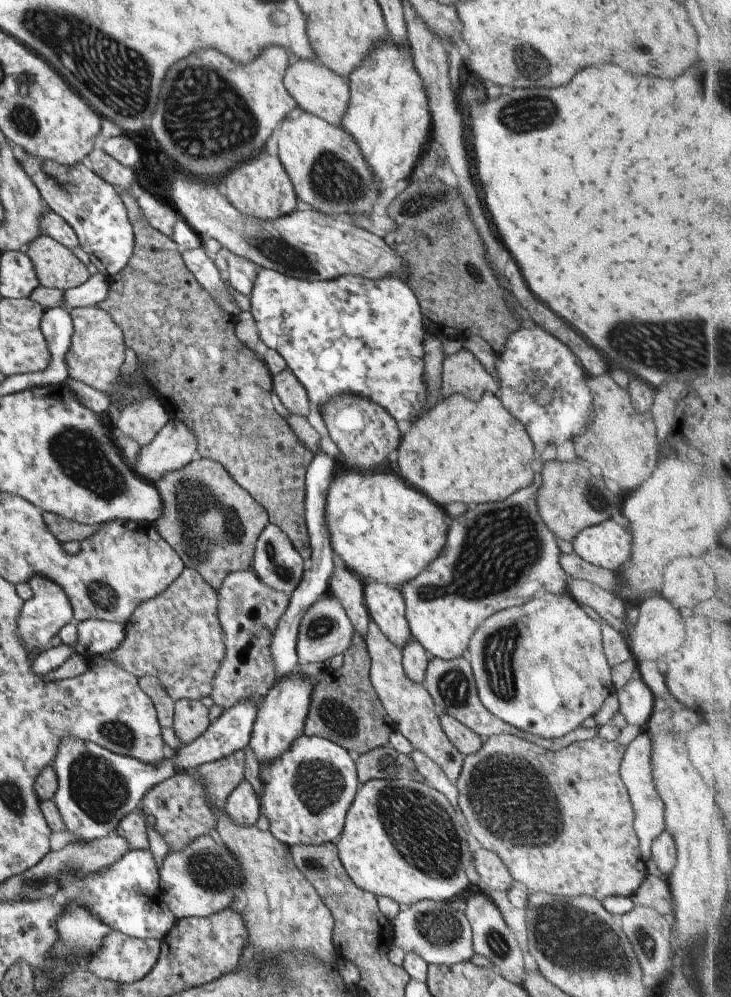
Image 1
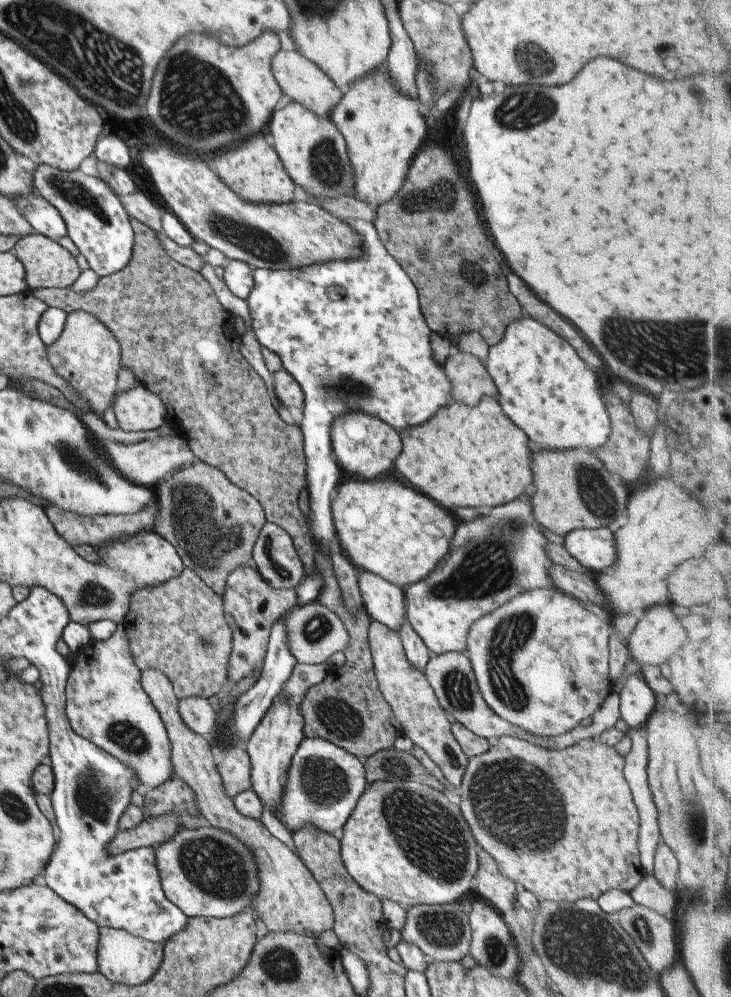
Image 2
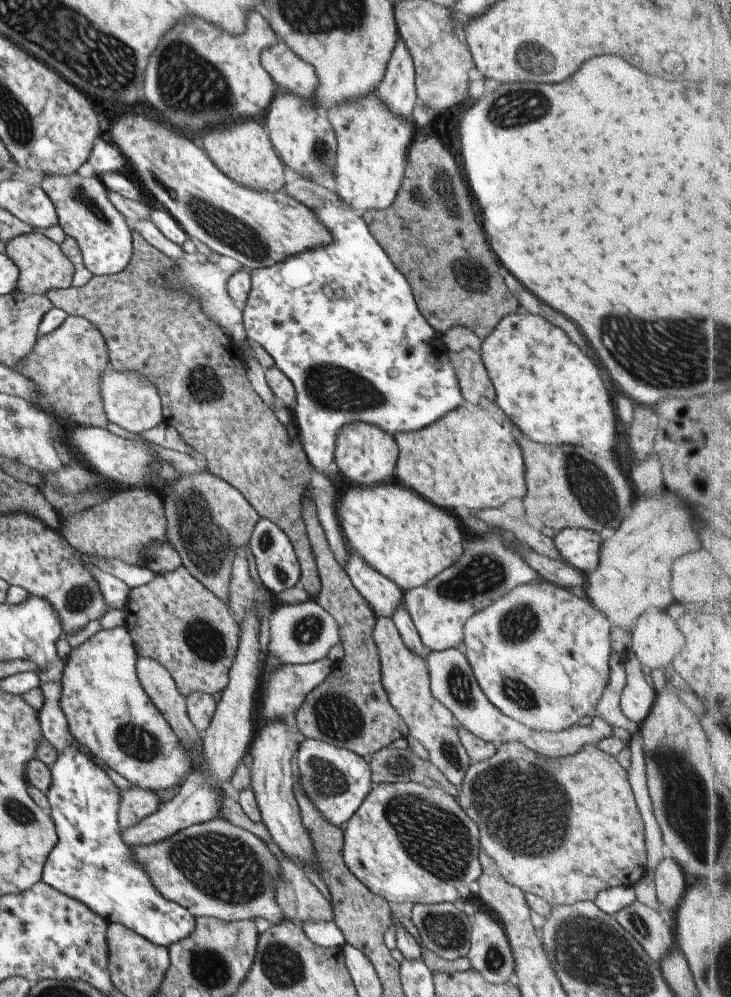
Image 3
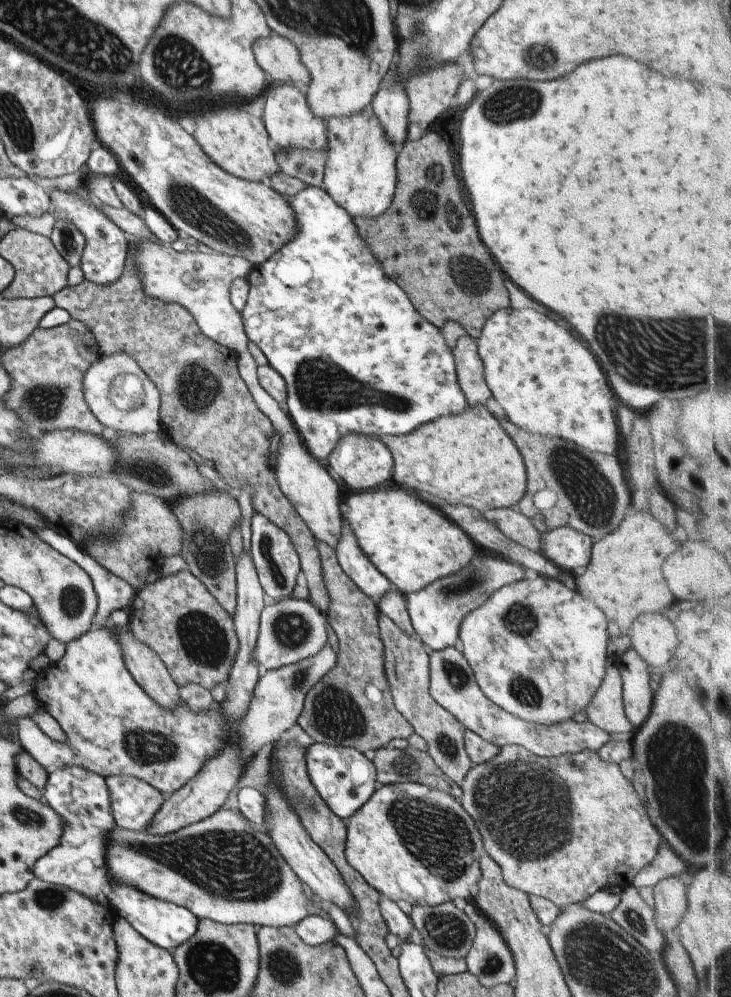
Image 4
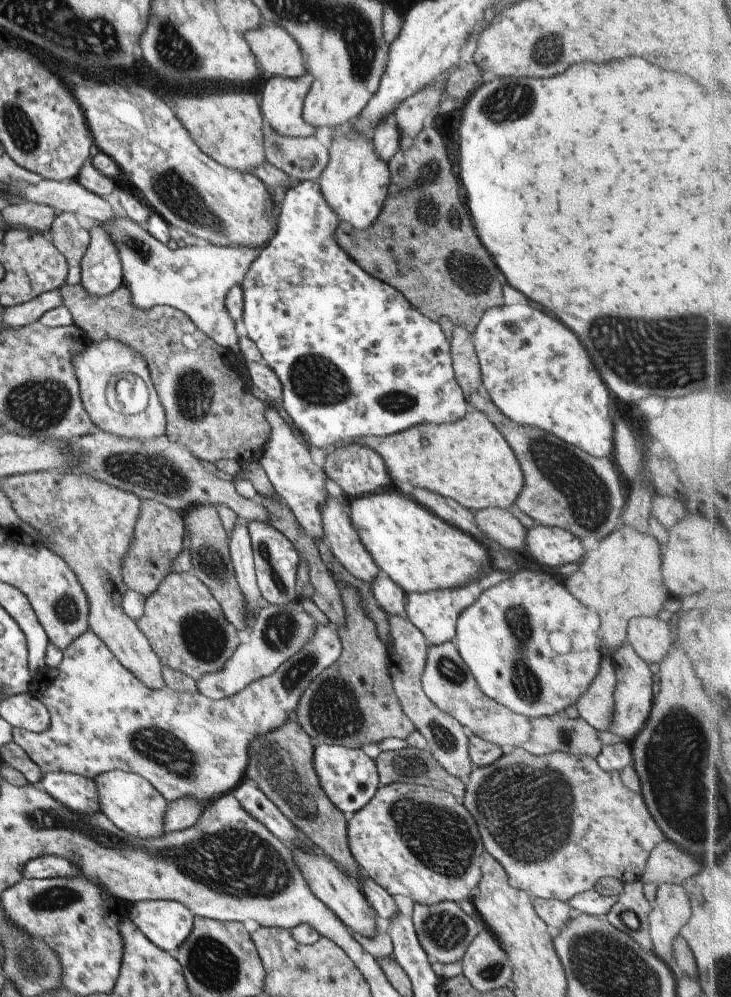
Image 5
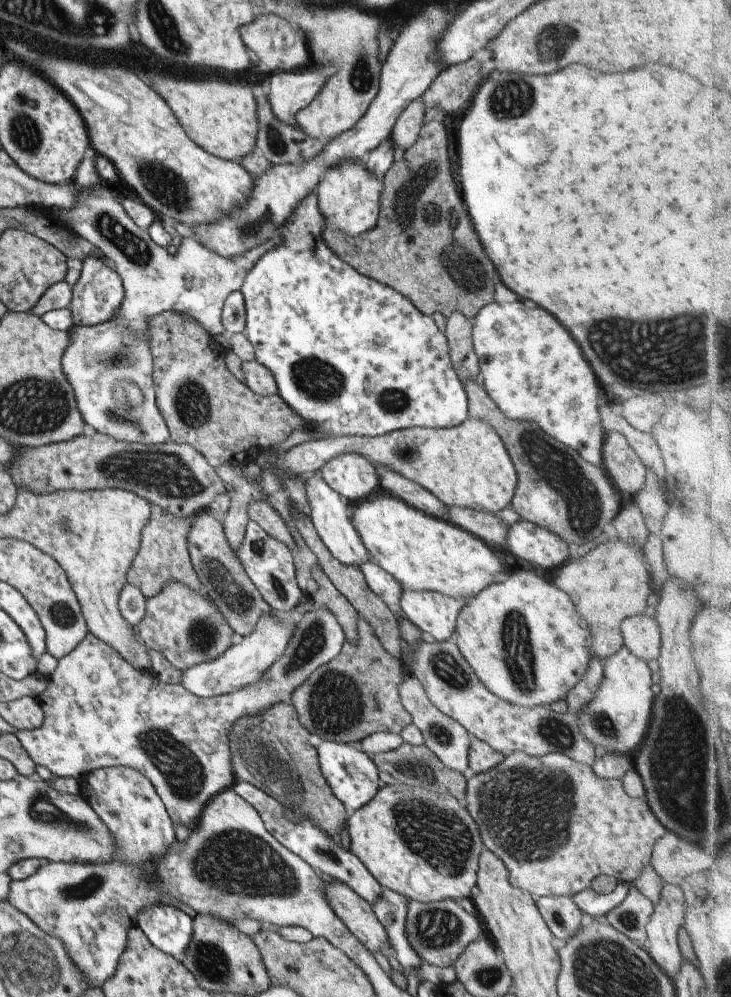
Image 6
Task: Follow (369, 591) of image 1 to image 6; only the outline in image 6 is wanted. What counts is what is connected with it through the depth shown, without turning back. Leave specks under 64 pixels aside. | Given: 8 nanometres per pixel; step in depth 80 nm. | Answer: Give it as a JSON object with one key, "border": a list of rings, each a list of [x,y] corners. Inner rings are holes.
{"border":[[[320,474],[316,477],[304,479],[302,487],[304,501],[309,506],[309,521],[319,536],[321,543],[327,548],[328,552],[342,564],[359,567],[359,564],[370,560],[363,544],[361,543],[357,530],[353,527],[353,505],[346,499],[339,497],[321,478]]]}

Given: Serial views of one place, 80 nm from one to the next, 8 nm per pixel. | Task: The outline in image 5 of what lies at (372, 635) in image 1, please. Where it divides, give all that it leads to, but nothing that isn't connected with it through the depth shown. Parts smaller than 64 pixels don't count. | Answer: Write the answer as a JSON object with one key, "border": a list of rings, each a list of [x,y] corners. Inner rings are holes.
{"border":[[[399,616],[390,617],[389,642],[391,648],[386,648],[388,653],[388,670],[393,682],[393,691],[397,696],[399,707],[403,714],[413,724],[415,731],[419,732],[425,742],[427,742],[428,752],[432,758],[445,770],[447,774],[459,778],[463,784],[467,782],[468,775],[472,772],[473,766],[467,753],[468,732],[456,722],[432,704],[423,693],[420,680],[425,664],[428,644],[424,640],[423,634],[409,622],[406,618]]]}

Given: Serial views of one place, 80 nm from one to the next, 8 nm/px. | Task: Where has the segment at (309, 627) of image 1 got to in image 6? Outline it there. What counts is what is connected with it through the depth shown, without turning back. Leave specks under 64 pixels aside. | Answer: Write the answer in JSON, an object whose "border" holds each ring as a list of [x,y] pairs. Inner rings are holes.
{"border":[[[273,611],[271,616],[265,614],[257,620],[257,624],[249,636],[241,638],[241,642],[227,648],[221,656],[181,671],[179,686],[193,695],[209,697],[235,692],[250,683],[255,683],[259,679],[259,674],[264,674],[271,664],[283,654],[289,638],[293,634],[296,620],[297,616],[287,611]]]}

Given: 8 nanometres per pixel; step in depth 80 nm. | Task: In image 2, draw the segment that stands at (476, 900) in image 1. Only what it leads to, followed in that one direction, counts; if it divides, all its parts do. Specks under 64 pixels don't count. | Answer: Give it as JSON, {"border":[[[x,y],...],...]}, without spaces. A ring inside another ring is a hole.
{"border":[[[475,900],[471,904],[469,910],[468,926],[470,929],[470,942],[468,954],[475,960],[477,966],[487,968],[491,972],[491,976],[499,976],[499,978],[516,980],[517,970],[519,970],[519,956],[517,956],[516,943],[507,926],[489,904]]]}

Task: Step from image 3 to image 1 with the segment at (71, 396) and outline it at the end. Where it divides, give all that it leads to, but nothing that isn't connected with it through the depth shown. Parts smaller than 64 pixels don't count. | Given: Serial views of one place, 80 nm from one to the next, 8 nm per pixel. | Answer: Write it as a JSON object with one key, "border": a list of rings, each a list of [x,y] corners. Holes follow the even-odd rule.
{"border":[[[78,307],[69,312],[71,320],[71,346],[65,354],[69,378],[85,384],[102,394],[111,394],[124,359],[121,330],[113,324],[111,316],[95,307]]]}

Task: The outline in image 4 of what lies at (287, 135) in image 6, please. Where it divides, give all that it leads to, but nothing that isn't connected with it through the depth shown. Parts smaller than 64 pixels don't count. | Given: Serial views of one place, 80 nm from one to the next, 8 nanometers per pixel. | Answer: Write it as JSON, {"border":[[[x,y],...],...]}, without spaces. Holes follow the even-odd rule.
{"border":[[[275,147],[274,159],[283,175],[295,177],[309,186],[323,186],[325,150],[285,152]]]}

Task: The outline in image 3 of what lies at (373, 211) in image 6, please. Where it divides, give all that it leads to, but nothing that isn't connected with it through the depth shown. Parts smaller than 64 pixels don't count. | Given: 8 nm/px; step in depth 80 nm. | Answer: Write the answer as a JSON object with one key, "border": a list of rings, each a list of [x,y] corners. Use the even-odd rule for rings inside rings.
{"border":[[[373,94],[361,96],[359,100],[343,102],[337,108],[326,110],[323,115],[335,136],[333,176],[330,189],[351,212],[382,210],[390,207],[399,184],[403,179],[403,166],[407,148],[415,133],[412,120],[399,120],[393,116]]]}

